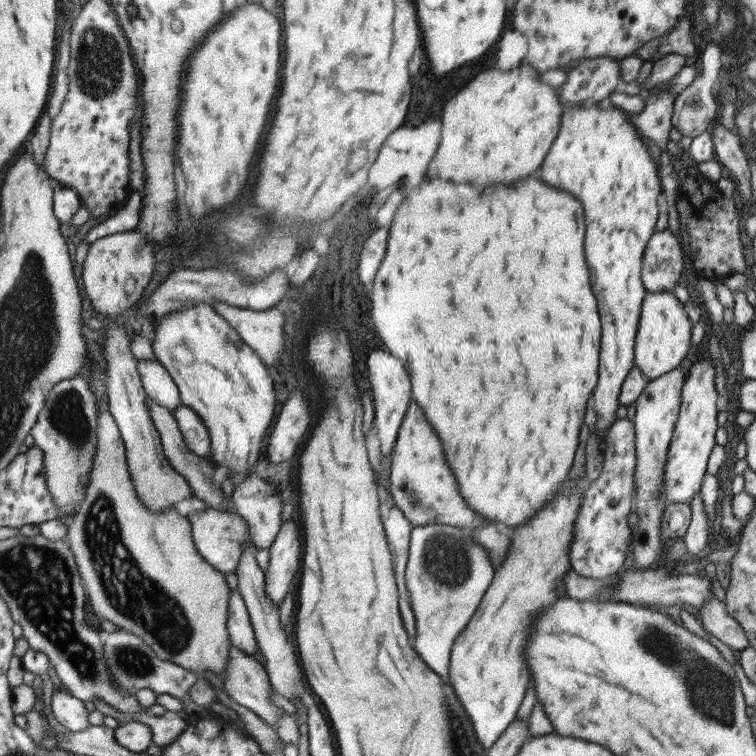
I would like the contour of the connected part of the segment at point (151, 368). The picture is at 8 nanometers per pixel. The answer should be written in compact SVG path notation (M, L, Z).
M155 359L136 361L136 371L146 396L155 404L174 409L180 402L179 391L165 368Z

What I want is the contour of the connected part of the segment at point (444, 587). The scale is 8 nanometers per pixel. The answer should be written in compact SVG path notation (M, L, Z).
M415 526L410 532L404 585L409 592L410 608L415 618L415 635L411 645L428 668L443 680L448 676L451 645L492 582L494 569L489 560L486 550L472 542L465 530L459 527Z

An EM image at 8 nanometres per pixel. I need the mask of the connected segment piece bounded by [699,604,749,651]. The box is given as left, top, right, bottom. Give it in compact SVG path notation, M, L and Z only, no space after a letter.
M723 605L705 606L700 610L699 617L704 630L731 650L740 651L749 647L743 629L727 614Z

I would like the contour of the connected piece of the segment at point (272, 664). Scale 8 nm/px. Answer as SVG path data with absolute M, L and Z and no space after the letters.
M251 543L242 548L239 564L237 564L237 570L234 572L237 577L236 588L244 600L256 646L265 659L265 670L270 685L288 701L292 703L301 701L306 706L306 704L309 704L312 694L306 686L300 664L297 662L298 656L295 654L295 648L291 646L293 640L291 640L291 637L287 638L288 634L285 632L285 628L279 624L279 604L272 604L264 593L264 573L254 560L256 551L256 546Z

